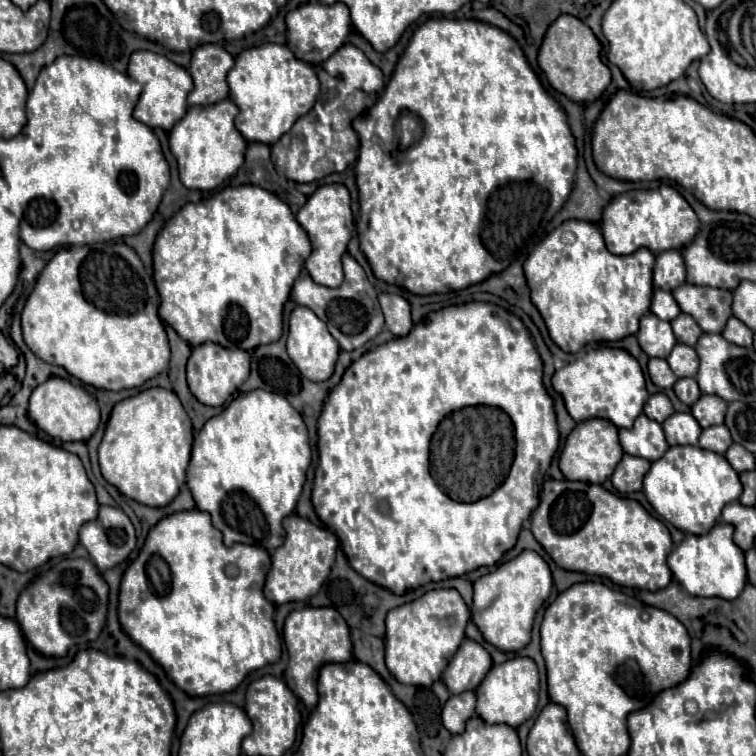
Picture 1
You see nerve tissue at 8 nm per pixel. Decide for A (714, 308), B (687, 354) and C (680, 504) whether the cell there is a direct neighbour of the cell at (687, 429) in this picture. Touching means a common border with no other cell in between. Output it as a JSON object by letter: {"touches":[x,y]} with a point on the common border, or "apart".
{"A":"apart","B":"apart","C":{"touches":[684,444]}}

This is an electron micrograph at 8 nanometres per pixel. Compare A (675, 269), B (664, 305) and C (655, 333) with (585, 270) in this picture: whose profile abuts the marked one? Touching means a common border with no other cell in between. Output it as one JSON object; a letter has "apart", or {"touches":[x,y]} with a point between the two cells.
{"A":{"touches":[652,271]},"B":{"touches":[650,298]},"C":{"touches":[639,321]}}

